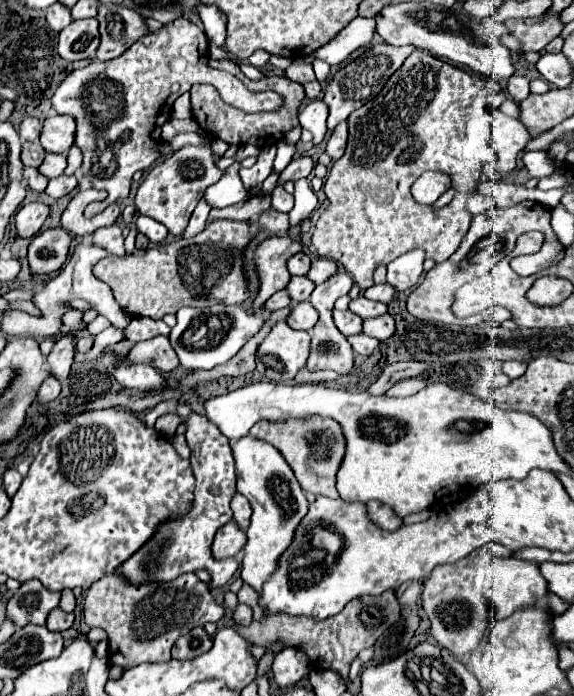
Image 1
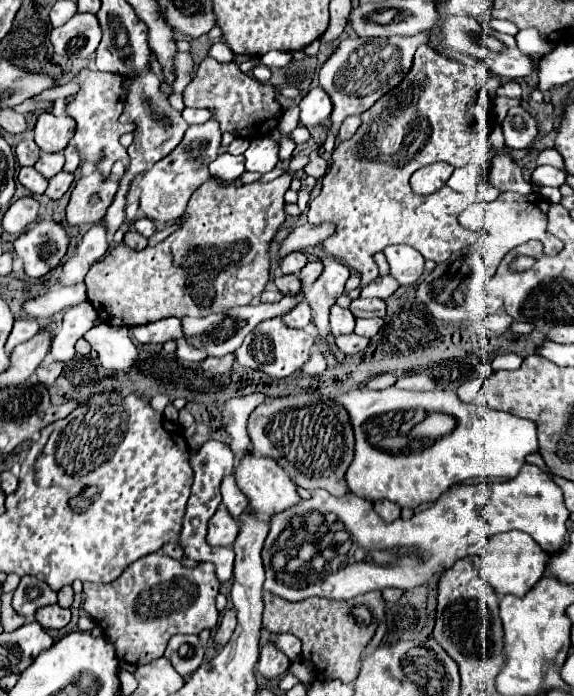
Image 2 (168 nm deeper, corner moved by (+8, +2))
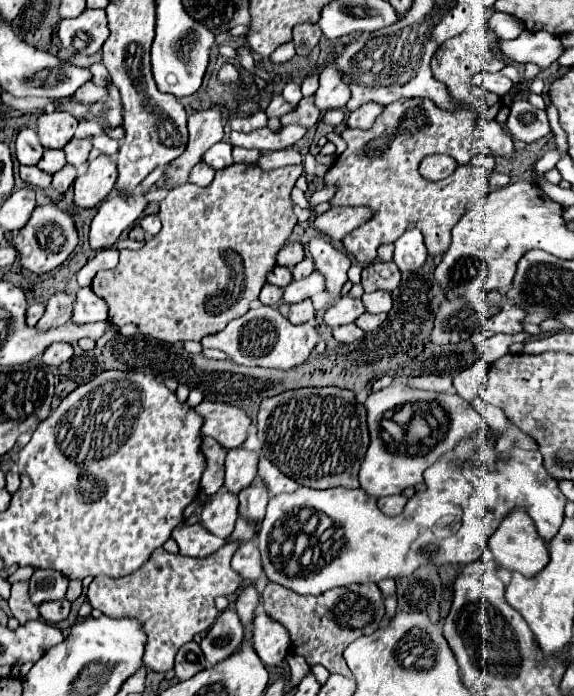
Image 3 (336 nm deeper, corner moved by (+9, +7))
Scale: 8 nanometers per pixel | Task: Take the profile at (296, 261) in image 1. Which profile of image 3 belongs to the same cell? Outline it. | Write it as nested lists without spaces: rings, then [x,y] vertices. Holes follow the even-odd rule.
[[[288,243],[288,245],[284,245],[284,247],[280,249],[278,257],[276,257],[278,265],[280,265],[280,267],[288,267],[288,269],[292,269],[292,267],[294,267],[298,261],[302,261],[302,259],[304,259],[304,249],[302,249],[300,243]]]

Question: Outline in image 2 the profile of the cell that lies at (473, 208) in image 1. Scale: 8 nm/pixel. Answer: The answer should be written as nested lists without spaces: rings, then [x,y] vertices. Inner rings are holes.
[[[487,178],[481,180],[481,184],[479,184],[479,192],[477,192],[477,200],[479,200],[479,202],[493,202],[499,194],[501,194],[501,190],[495,188]]]

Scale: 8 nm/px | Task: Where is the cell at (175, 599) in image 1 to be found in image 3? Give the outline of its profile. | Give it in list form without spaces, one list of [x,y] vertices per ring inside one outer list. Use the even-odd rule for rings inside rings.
[[[228,539],[224,547],[204,559],[172,555],[158,547],[144,563],[144,567],[140,567],[132,575],[120,579],[94,577],[94,581],[88,585],[86,599],[106,617],[136,619],[146,633],[144,665],[152,671],[166,673],[174,667],[174,655],[180,645],[192,641],[194,635],[206,631],[214,623],[218,615],[214,599],[218,595],[226,597],[240,589],[242,577],[230,567],[230,559],[236,547],[238,543],[232,543]]]

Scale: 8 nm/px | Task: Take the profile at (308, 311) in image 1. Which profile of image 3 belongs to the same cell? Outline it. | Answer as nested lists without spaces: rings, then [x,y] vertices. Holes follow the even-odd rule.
[[[310,299],[300,301],[300,303],[294,303],[294,305],[282,303],[282,305],[278,307],[278,311],[280,311],[290,323],[306,323],[306,321],[312,321],[312,319],[314,319],[314,307],[312,307],[312,301],[310,301]]]

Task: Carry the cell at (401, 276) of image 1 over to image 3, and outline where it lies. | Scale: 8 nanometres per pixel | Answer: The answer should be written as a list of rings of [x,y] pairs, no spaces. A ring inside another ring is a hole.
[[[418,229],[406,231],[394,243],[394,263],[398,265],[398,269],[402,273],[418,271],[424,265],[426,257],[428,257],[428,253],[426,253],[426,247],[422,241],[422,233]]]

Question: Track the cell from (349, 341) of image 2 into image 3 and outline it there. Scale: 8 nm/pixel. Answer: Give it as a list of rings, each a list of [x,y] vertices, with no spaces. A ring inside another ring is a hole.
[[[354,323],[342,325],[342,327],[334,327],[334,339],[338,343],[354,343],[354,341],[360,341],[362,337],[364,337],[364,331],[358,329]]]

